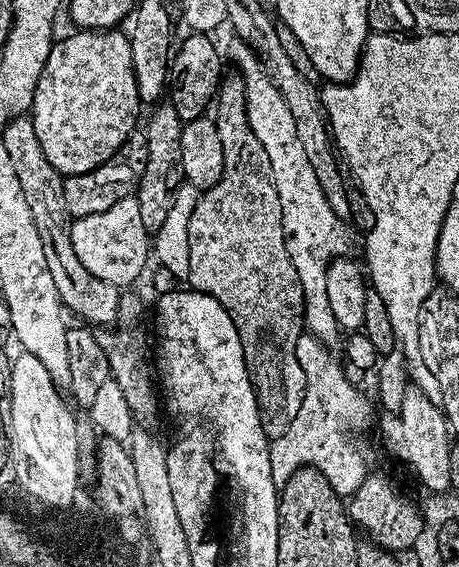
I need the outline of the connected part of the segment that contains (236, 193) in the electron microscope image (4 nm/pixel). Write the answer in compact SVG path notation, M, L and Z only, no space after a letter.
M233 72L221 81L214 99L214 117L222 140L222 180L218 180L214 188L203 191L197 197L194 212L190 212L190 272L186 282L191 289L214 296L214 300L218 300L218 304L222 304L234 320L238 340L242 340L246 372L256 393L259 420L264 433L273 440L288 431L290 422L296 418L302 405L306 388L306 376L296 355L296 342L305 329L304 293L286 248L282 204L274 184L270 156L266 156L266 148L258 144L254 128L250 128L250 120L246 116L244 80L239 73Z

